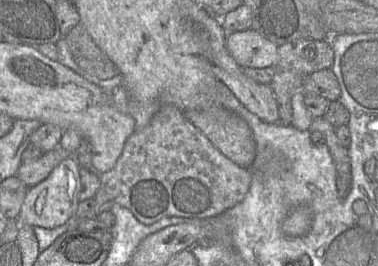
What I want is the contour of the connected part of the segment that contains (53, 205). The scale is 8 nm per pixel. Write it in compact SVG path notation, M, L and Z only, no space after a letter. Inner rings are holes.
M75 157L61 161L40 183L28 188L16 220L24 225L52 229L65 224L76 213L80 191L79 164Z

